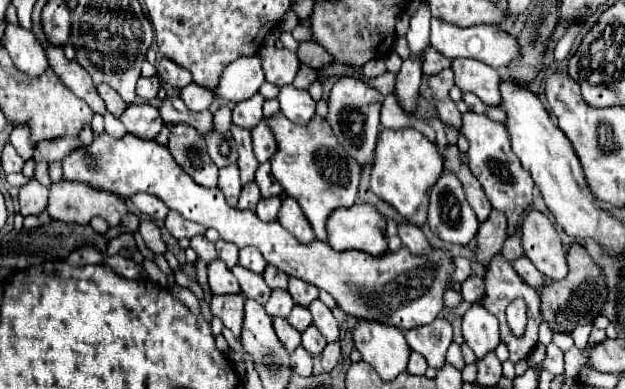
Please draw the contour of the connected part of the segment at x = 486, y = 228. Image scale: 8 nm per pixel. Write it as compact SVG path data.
M492 210L490 218L482 222L480 232L478 232L478 252L476 258L486 266L494 254L502 250L502 244L506 240L506 230L508 230L508 220L506 214L500 210Z

